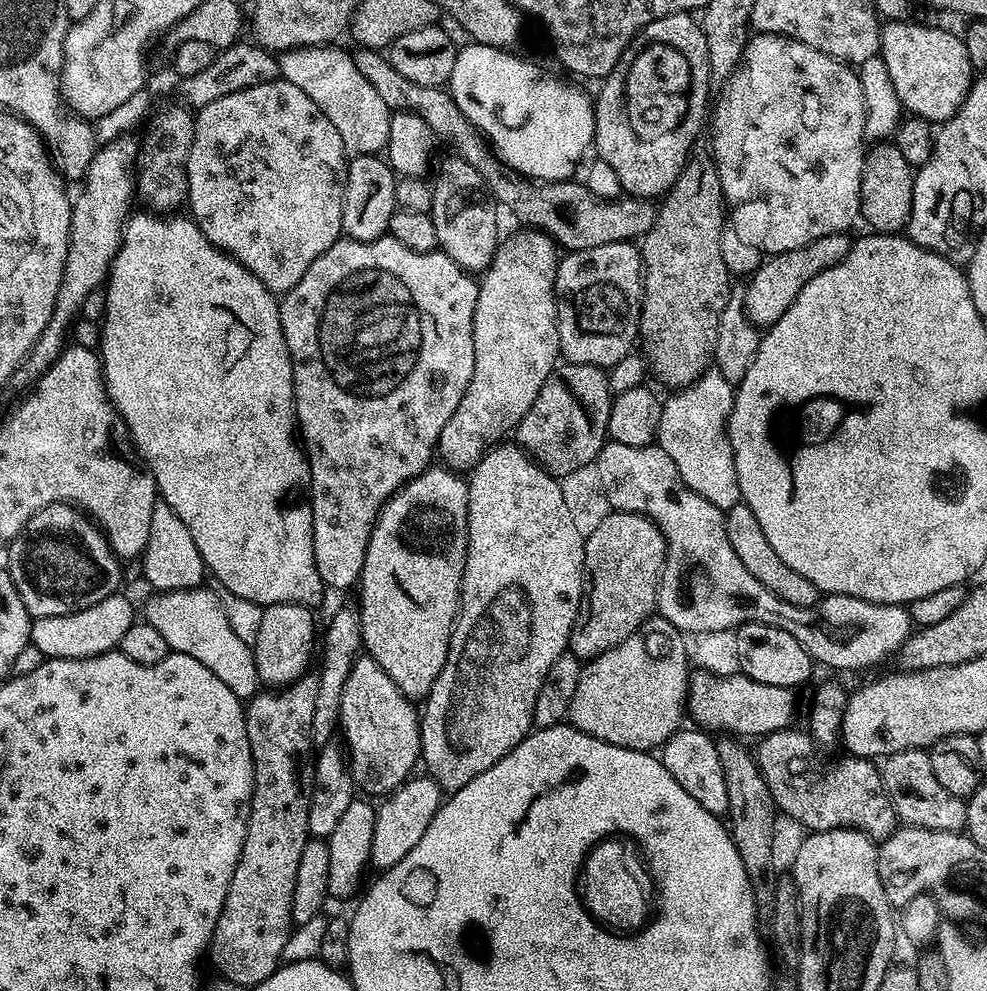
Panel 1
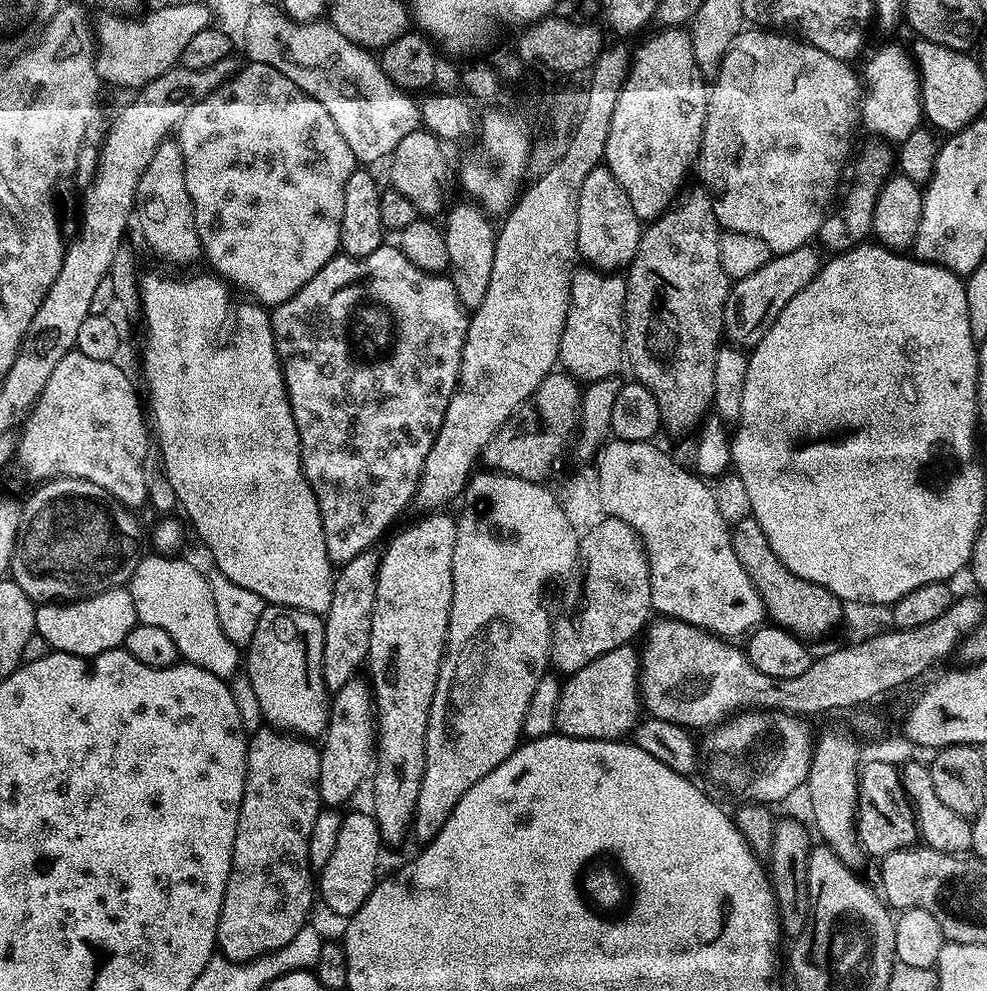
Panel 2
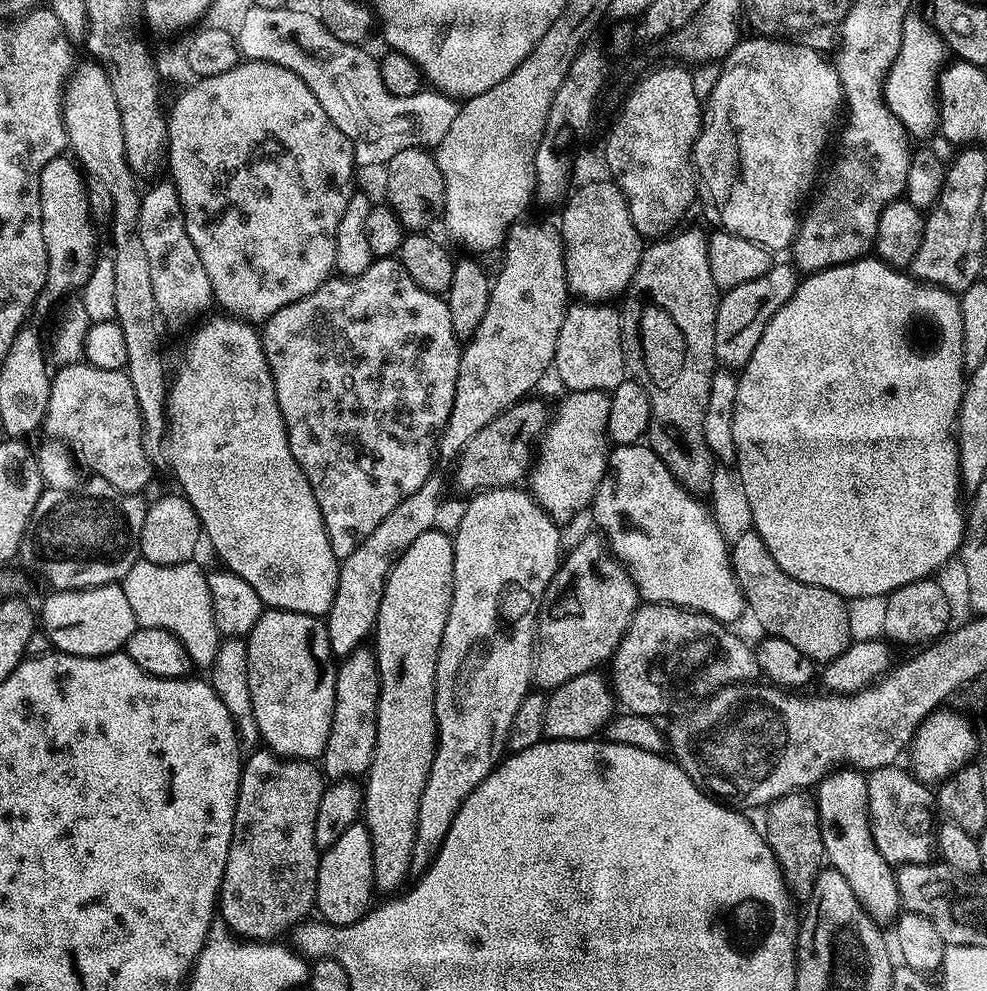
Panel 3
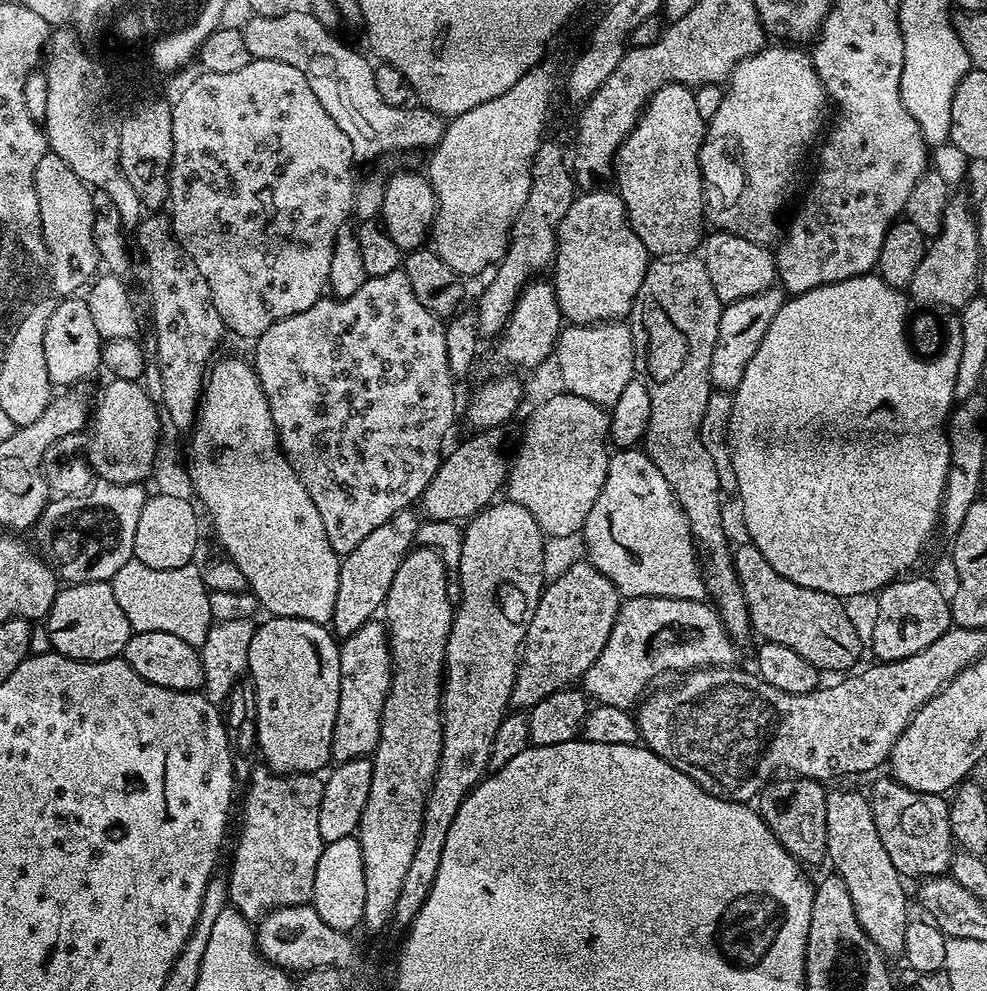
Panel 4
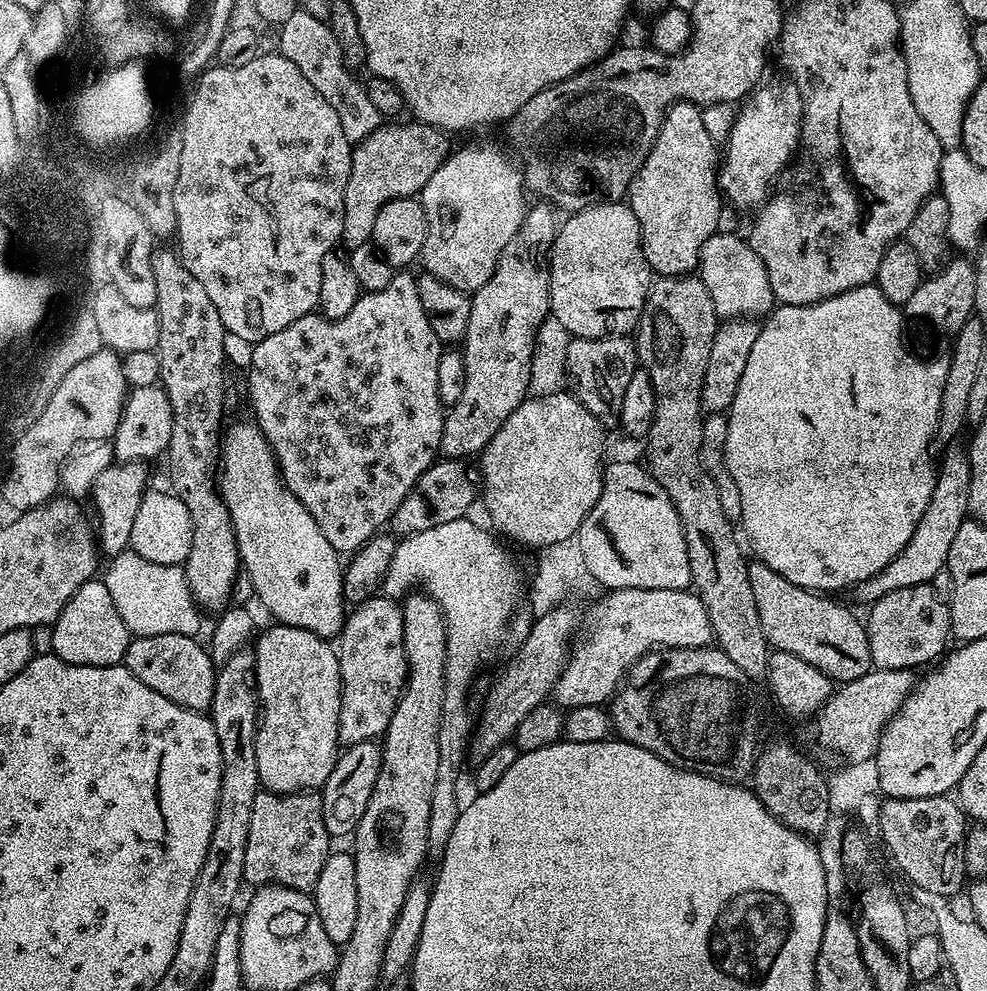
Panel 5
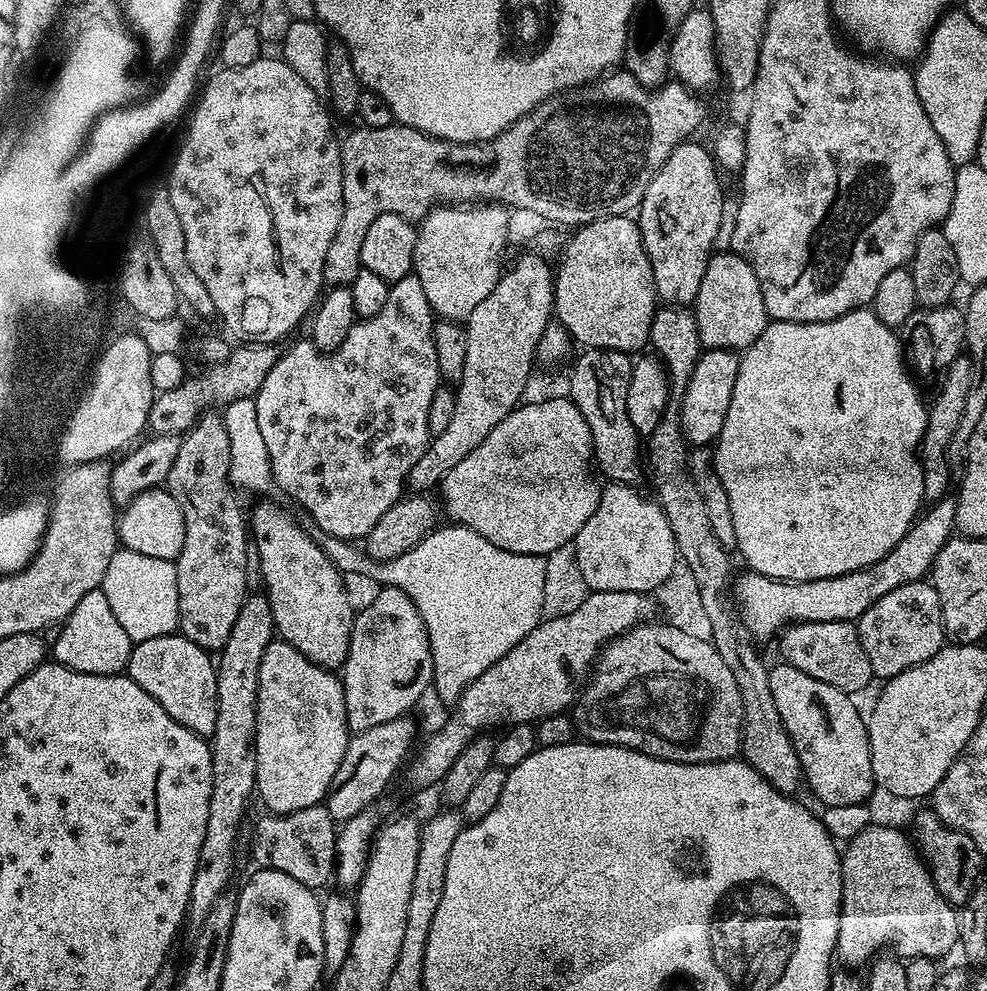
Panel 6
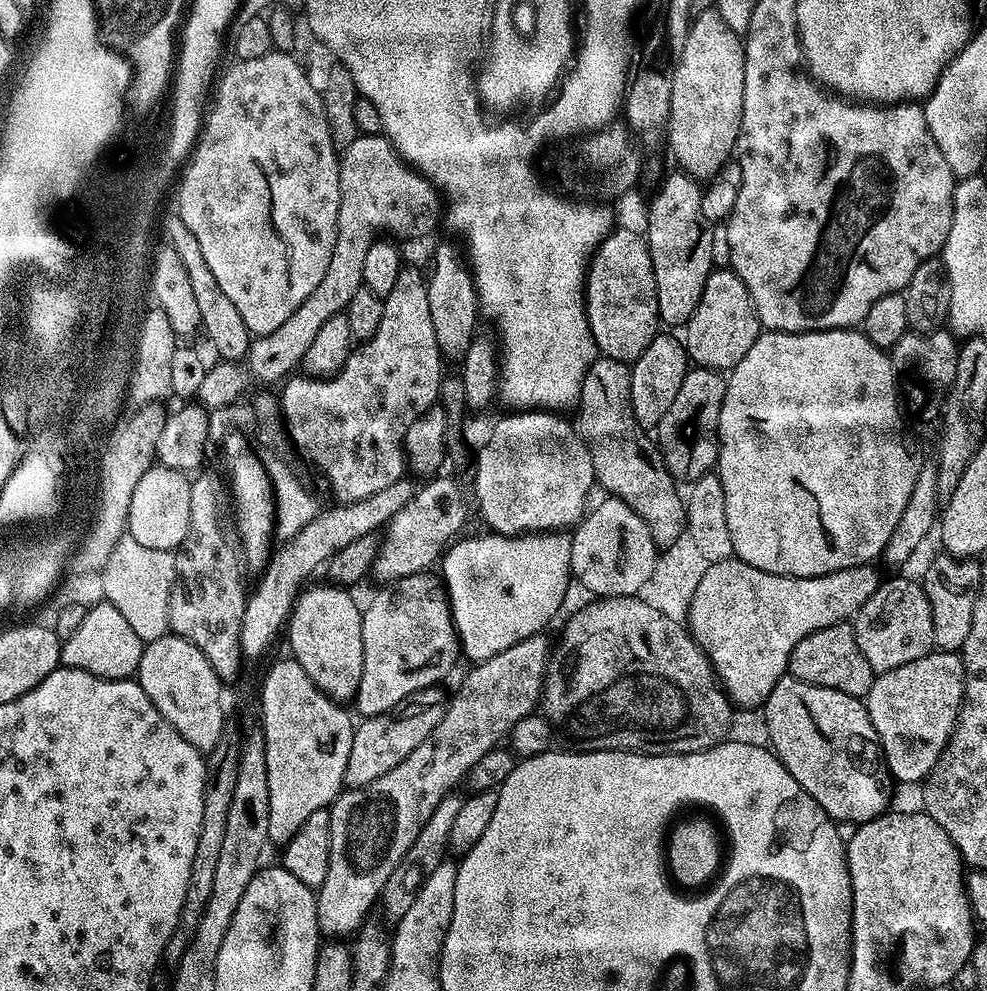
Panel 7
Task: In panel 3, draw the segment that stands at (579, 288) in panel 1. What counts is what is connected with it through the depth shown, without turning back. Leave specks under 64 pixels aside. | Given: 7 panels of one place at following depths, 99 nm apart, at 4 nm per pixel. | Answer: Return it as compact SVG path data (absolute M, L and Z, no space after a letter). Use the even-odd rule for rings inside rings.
M572 302L562 318L562 330L558 333L558 346L554 361L554 373L565 384L568 392L585 392L598 390L611 393L626 379L624 351L622 350L622 330L620 329L620 312L612 309L608 302Z

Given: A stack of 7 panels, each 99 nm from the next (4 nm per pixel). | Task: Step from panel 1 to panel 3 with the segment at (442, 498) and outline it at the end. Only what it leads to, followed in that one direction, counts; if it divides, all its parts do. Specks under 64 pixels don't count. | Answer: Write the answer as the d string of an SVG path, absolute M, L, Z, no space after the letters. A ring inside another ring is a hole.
M440 531L422 534L396 559L382 594L382 606L378 610L374 629L380 697L374 758L366 773L368 785L365 783L362 788L362 822L368 828L372 843L374 882L379 891L388 892L384 894L395 893L401 887L399 884L410 876L418 826L418 802L422 802L422 790L426 786L426 778L430 778L430 766L436 753L436 663L442 646L442 630L446 630L446 618L450 614L454 578L453 537Z

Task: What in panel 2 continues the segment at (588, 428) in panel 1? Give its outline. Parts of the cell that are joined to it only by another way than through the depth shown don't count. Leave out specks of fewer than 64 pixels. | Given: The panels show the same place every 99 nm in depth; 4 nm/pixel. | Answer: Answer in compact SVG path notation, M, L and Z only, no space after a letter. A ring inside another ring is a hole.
M553 370L534 390L532 397L490 438L484 447L483 463L489 469L526 478L535 484L544 484L564 460L576 427L581 427L582 388L575 376L563 370Z

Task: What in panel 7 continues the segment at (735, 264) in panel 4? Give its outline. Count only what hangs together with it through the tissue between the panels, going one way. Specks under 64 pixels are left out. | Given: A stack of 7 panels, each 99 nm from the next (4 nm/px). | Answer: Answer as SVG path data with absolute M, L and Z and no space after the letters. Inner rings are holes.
M717 267L706 278L706 290L702 290L702 298L698 298L694 314L683 325L682 343L695 367L730 370L742 362L761 331L750 290L746 290L742 278L738 278L731 267Z

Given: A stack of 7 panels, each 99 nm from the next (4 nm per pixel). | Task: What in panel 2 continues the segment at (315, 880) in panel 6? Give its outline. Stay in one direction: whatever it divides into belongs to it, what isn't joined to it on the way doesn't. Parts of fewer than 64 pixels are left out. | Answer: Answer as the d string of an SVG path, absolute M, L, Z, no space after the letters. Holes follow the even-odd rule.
M260 726L248 736L248 765L246 766L246 782L242 794L242 806L238 814L238 826L234 838L234 854L232 855L232 869L230 878L226 882L226 894L222 898L222 910L218 918L218 930L216 931L216 947L219 955L225 960L231 960L234 964L249 964L260 956L266 955L273 948L286 946L298 930L309 923L308 911L312 908L312 896L314 900L314 872L308 867L308 851L310 850L310 830L314 830L314 822L322 810L320 802L320 749L311 739L299 734L293 734L287 730L281 730L275 726Z

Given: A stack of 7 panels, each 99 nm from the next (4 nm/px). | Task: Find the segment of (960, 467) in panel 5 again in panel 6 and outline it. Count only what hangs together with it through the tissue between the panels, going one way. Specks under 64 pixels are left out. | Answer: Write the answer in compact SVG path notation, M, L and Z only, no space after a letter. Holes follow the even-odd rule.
M945 498L942 500L935 501L931 505L932 508L923 513L917 519L916 523L913 524L912 528L902 538L902 542L898 542L898 546L894 546L894 550L890 550L890 554L886 554L878 562L874 562L870 566L866 566L862 570L854 570L850 574L842 574L838 578L822 578L821 580L772 580L769 576L763 576L757 572L751 570L744 570L744 573L735 577L734 583L730 589L731 595L734 597L736 602L736 611L740 613L740 620L748 628L749 632L752 633L753 637L757 641L763 642L767 636L775 637L777 633L788 627L789 624L798 624L800 622L834 622L835 620L850 620L853 622L859 621L862 614L866 614L866 610L870 610L870 606L874 606L874 602L878 602L878 598L882 598L882 594L890 594L890 590L898 590L898 586L906 586L906 582L914 582L915 580L923 580L932 571L932 563L934 558L938 558L938 550L942 550L942 546L946 546L946 542L951 540L954 535L954 529L956 526L956 502L955 499Z

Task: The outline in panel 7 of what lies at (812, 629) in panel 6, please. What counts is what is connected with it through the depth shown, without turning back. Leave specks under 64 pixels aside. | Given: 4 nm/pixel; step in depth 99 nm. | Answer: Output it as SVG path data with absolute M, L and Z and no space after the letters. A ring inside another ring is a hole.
M848 622L826 626L826 630L802 638L788 656L788 672L802 682L861 698L867 697L874 679L870 662L866 662L862 650L858 650L855 627Z

